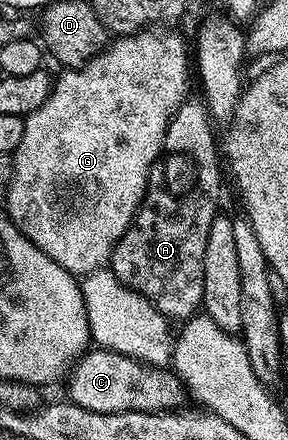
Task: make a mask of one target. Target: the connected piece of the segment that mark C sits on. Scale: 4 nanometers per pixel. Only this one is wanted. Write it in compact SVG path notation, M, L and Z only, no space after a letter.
M98 346L90 347L85 355L79 357L68 373L68 380L68 399L83 410L99 414L177 410L187 399L185 385L176 372L168 367L146 364L127 354Z

